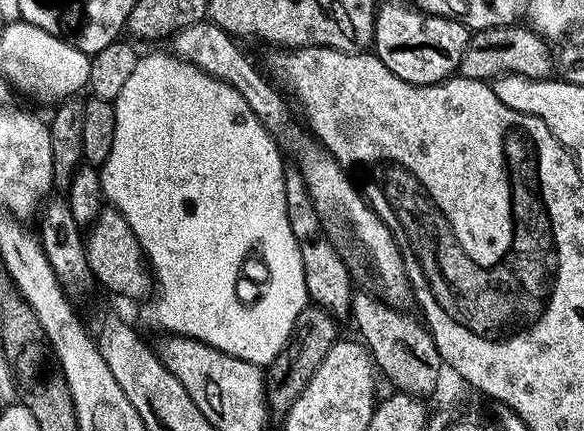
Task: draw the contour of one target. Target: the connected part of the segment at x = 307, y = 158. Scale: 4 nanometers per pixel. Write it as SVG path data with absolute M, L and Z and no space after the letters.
M199 20L188 29L179 31L172 37L171 46L183 53L186 58L199 61L203 68L209 69L217 77L234 82L234 85L242 91L244 98L247 98L252 105L252 110L257 112L264 129L272 135L272 138L277 139L280 146L293 151L294 164L297 165L303 179L302 186L326 234L329 237L334 236L335 225L347 225L346 241L342 247L340 245L339 255L352 282L358 288L370 287L380 298L378 300L390 308L400 309L399 307L411 305L412 288L405 275L404 262L390 229L372 210L364 194L361 191L360 194L354 187L342 167L327 155L319 144L305 135L306 130L302 124L293 121L294 114L284 94L260 74L252 64L250 56L241 51L223 28L208 21Z

